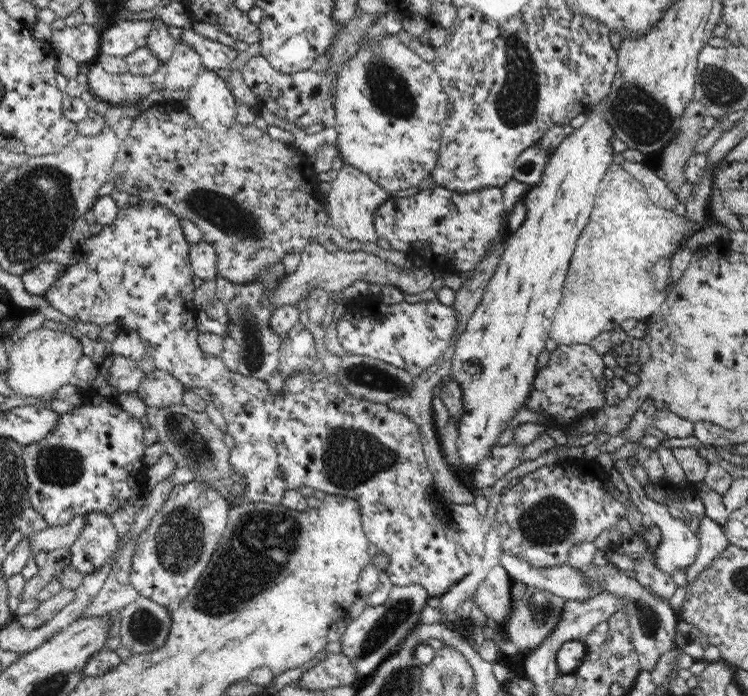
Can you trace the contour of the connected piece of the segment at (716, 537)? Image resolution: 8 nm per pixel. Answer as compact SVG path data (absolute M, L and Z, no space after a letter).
M705 517L697 529L695 529L701 544L700 550L694 562L686 568L686 579L694 580L720 554L726 547L730 546L729 540L723 531L722 525Z

